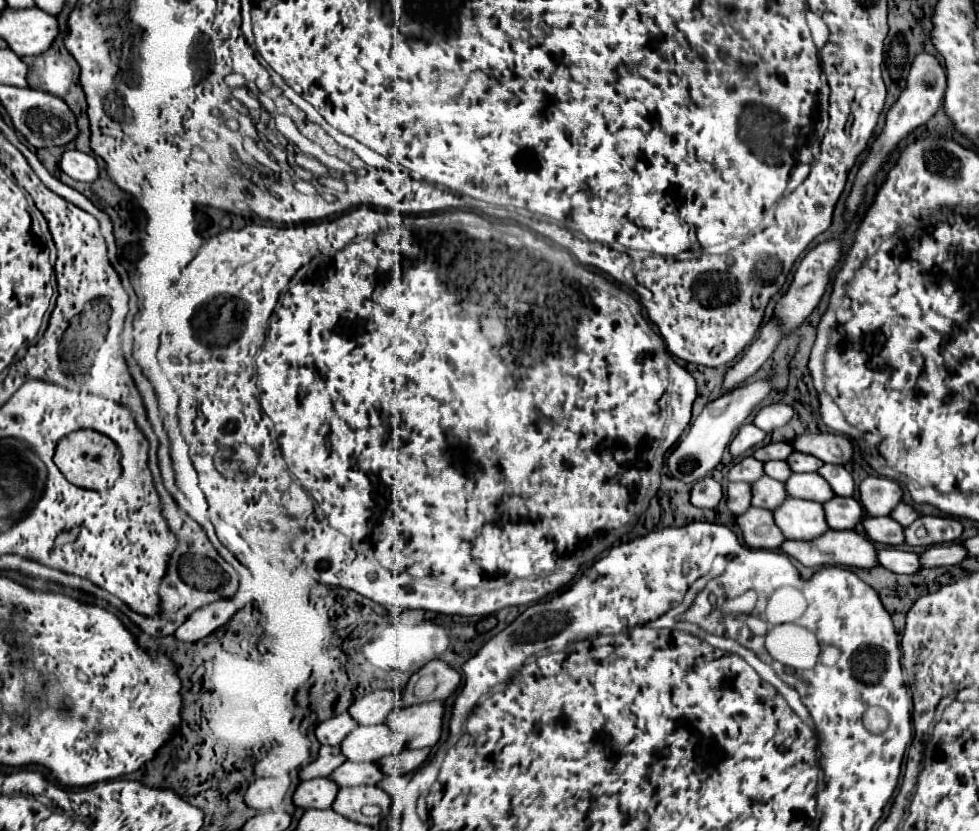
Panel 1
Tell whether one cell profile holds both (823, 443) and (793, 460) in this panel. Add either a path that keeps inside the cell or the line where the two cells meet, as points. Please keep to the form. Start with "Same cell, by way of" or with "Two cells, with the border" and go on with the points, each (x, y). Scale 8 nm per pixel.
Two cells, with the border (794, 451), (803, 452), (803, 454), (811, 454), (811, 456), (816, 456), (817, 458), (820, 458), (824, 463)

